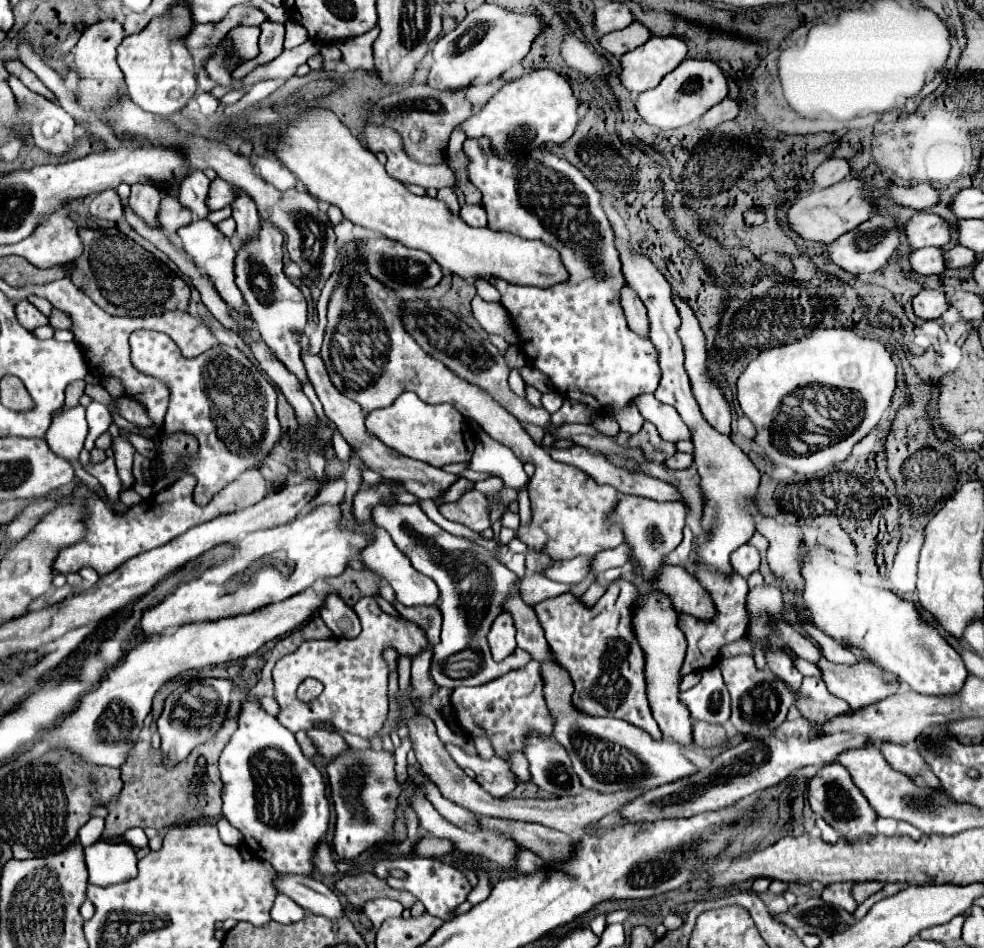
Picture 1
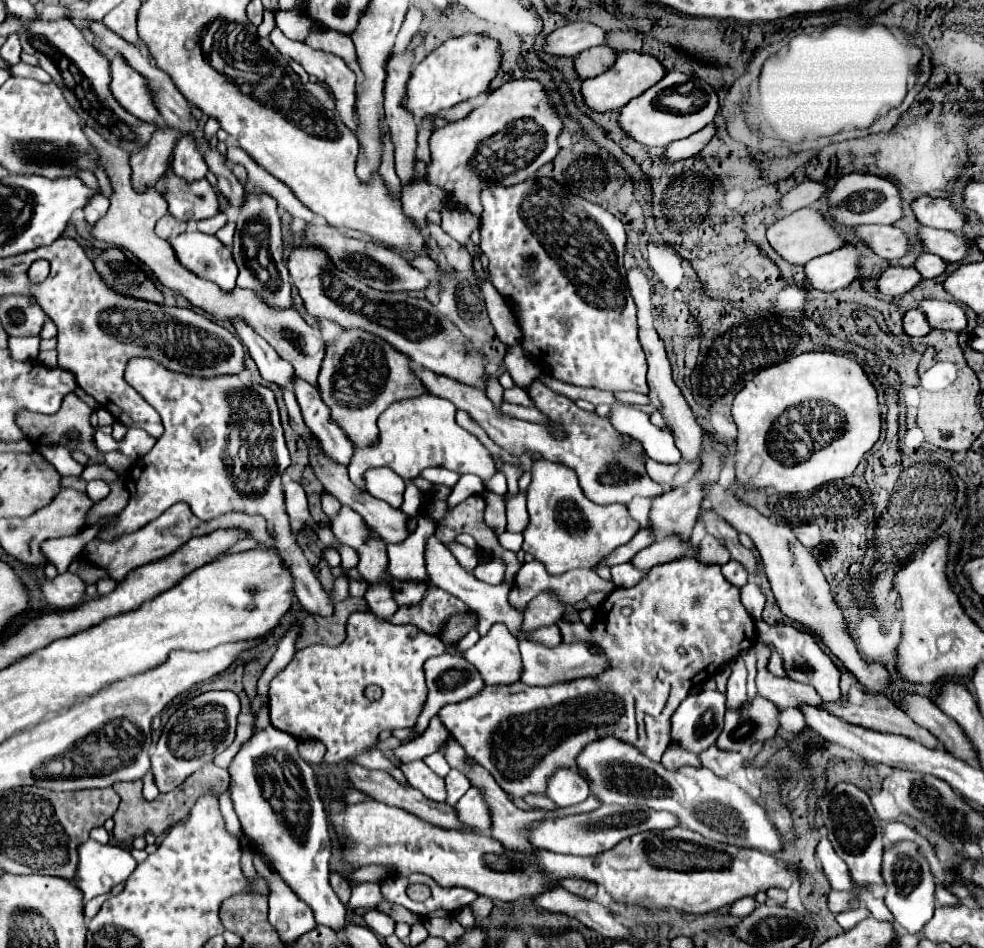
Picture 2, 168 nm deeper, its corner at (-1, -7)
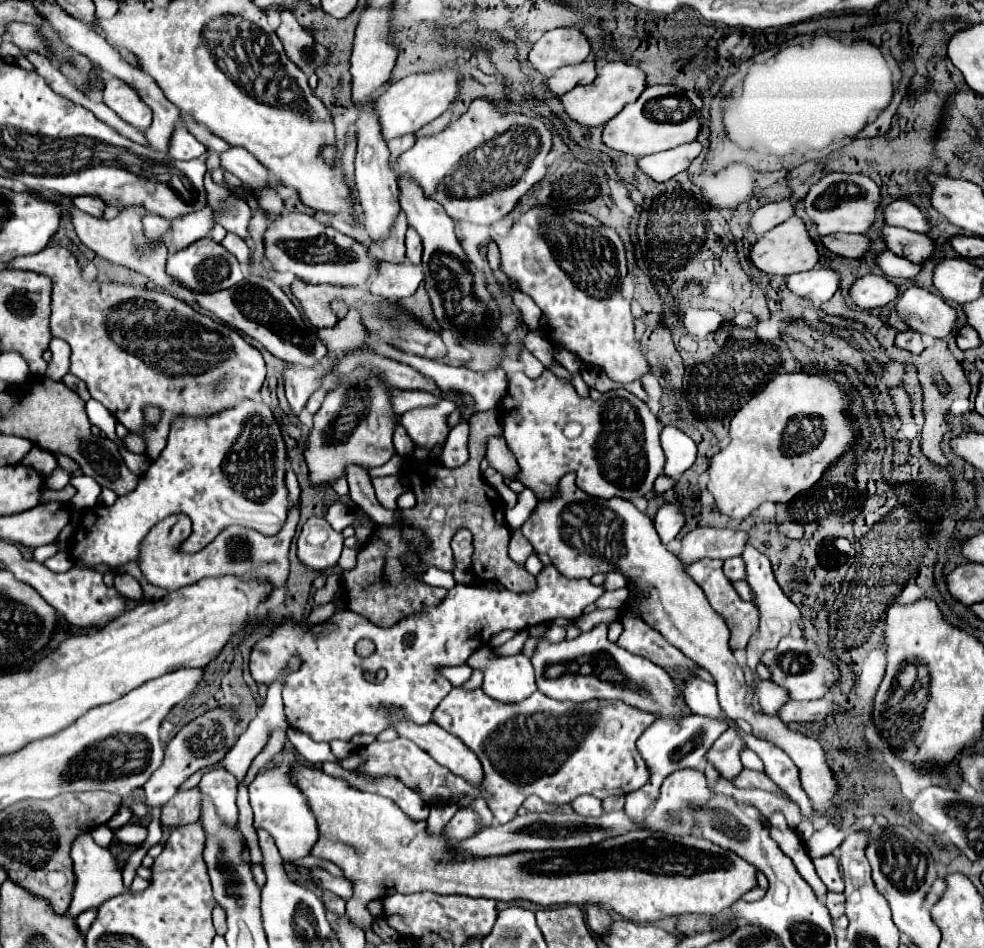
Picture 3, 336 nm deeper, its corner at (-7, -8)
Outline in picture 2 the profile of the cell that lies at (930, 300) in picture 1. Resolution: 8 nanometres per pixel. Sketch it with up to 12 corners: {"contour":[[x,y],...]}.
{"contour":[[915,308],[903,316],[903,328],[909,336],[929,334],[927,316]]}

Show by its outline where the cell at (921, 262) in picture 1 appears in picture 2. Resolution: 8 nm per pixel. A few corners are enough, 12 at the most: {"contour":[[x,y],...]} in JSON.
{"contour":[[915,266],[887,268],[877,288],[899,296],[921,282]]}

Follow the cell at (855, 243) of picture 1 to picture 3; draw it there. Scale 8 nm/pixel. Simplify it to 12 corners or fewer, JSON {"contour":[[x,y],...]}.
{"contour":[[827,267],[789,275],[797,297],[821,305],[839,289],[839,273]]}

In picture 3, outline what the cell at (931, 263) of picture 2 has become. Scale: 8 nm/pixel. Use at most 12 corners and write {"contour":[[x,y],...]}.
{"contour":[[877,253],[875,263],[887,277],[915,277],[919,263]]}

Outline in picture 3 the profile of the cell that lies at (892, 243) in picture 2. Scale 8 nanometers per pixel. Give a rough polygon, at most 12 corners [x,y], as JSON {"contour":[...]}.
{"contour":[[833,233],[819,243],[839,257],[861,257],[869,249],[865,235]]}

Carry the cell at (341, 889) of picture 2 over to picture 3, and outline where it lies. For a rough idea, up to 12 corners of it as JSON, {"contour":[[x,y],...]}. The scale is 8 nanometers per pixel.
{"contour":[[325,893],[321,901],[329,915],[345,915],[345,901]]}

